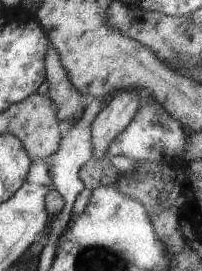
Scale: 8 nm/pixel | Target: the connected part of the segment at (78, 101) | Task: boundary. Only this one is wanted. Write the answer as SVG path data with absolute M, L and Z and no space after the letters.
M51 47L46 54L46 80L48 85L46 96L58 107L58 122L71 120L77 114L81 118L88 97L77 93L75 86L71 84L70 76L66 75L62 68L59 55Z

